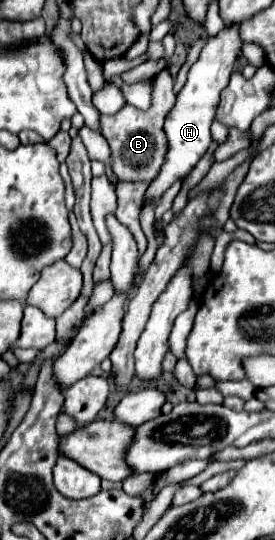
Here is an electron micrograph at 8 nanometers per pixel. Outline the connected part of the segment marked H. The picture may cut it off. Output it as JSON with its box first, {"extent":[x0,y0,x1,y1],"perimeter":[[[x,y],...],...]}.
{"extent":[144,27,242,205],"perimeter":[[[224,27],[216,37],[212,37],[204,45],[198,61],[190,67],[188,81],[182,87],[182,91],[178,93],[176,105],[172,107],[172,111],[168,113],[166,123],[164,123],[164,131],[168,135],[166,161],[164,161],[158,177],[146,189],[144,203],[154,201],[158,205],[164,191],[170,189],[176,181],[182,181],[184,177],[188,177],[190,171],[194,169],[194,165],[208,151],[208,147],[212,143],[210,125],[212,125],[212,121],[216,117],[216,107],[220,103],[220,91],[228,85],[228,77],[232,73],[232,67],[234,67],[234,61],[236,61],[238,53],[240,53],[240,47],[242,47],[242,39],[238,35],[238,27],[236,29]]]}

